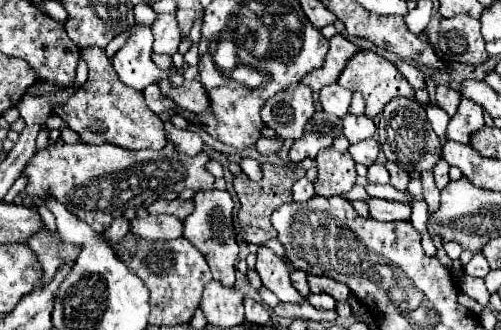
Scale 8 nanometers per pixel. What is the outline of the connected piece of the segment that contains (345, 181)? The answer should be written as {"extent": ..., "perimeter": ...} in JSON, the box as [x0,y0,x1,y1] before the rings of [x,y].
{"extent":[314,148,358,198],"perimeter":[[[334,148],[322,150],[316,156],[316,168],[318,168],[318,180],[314,184],[316,194],[330,198],[352,190],[352,186],[358,180],[354,166],[356,164],[348,152],[342,154]]]}

